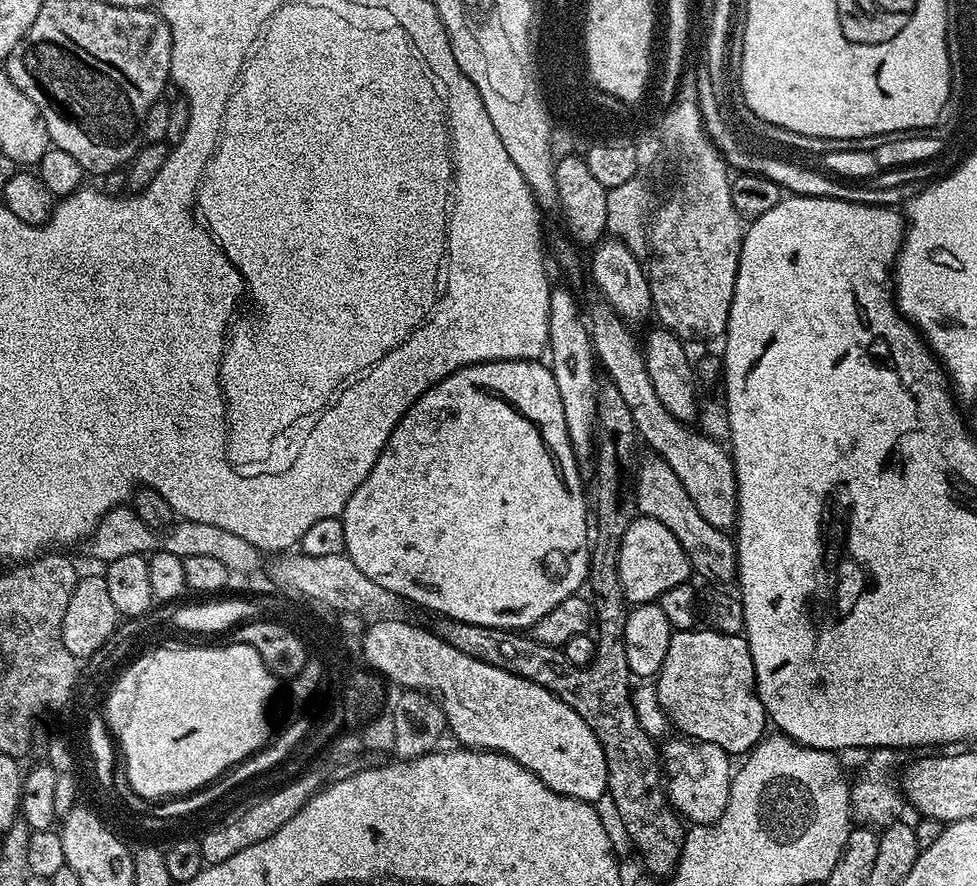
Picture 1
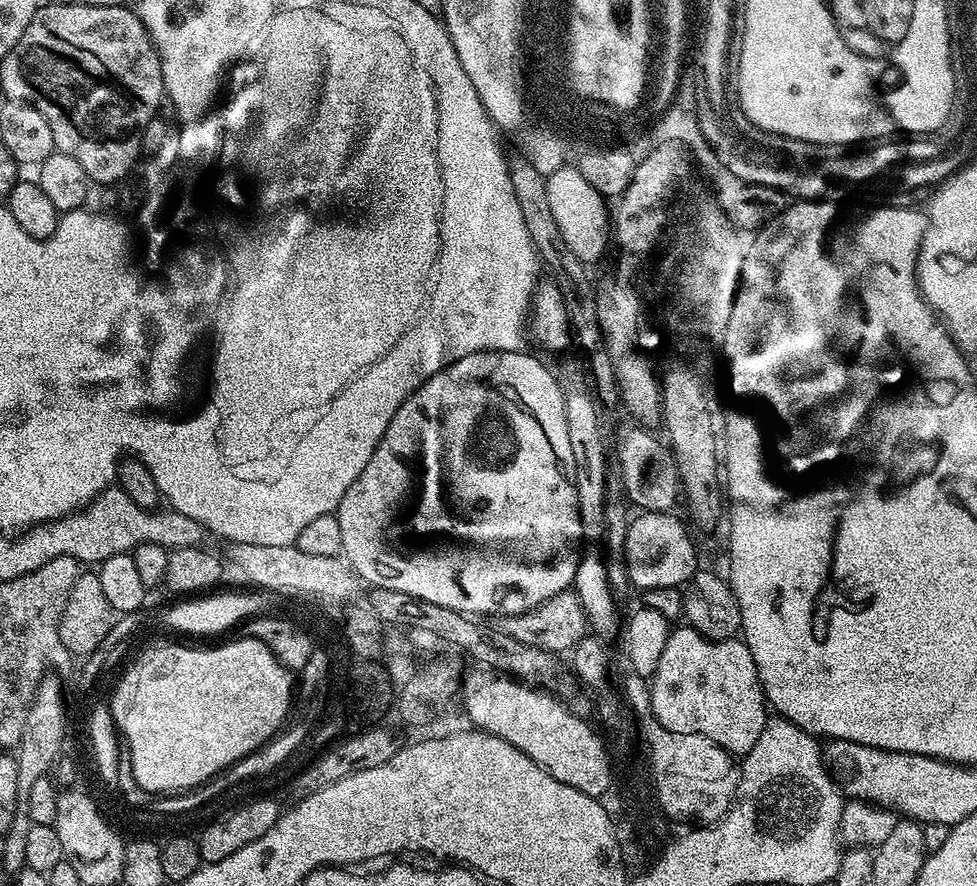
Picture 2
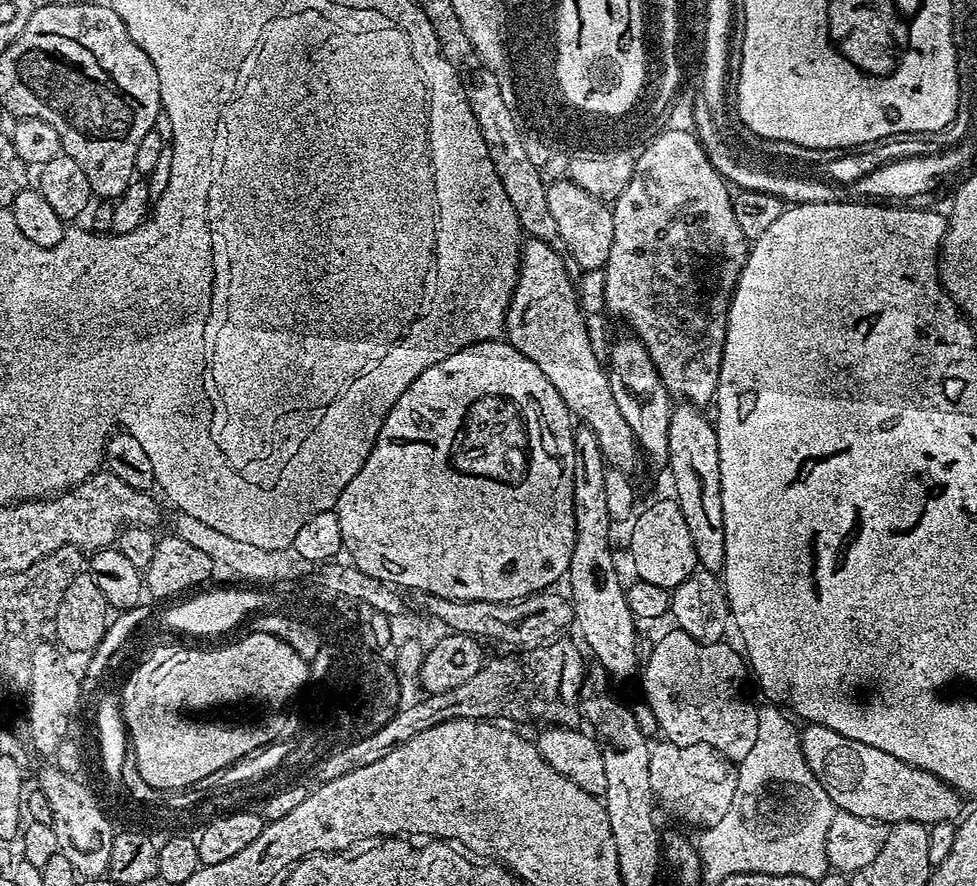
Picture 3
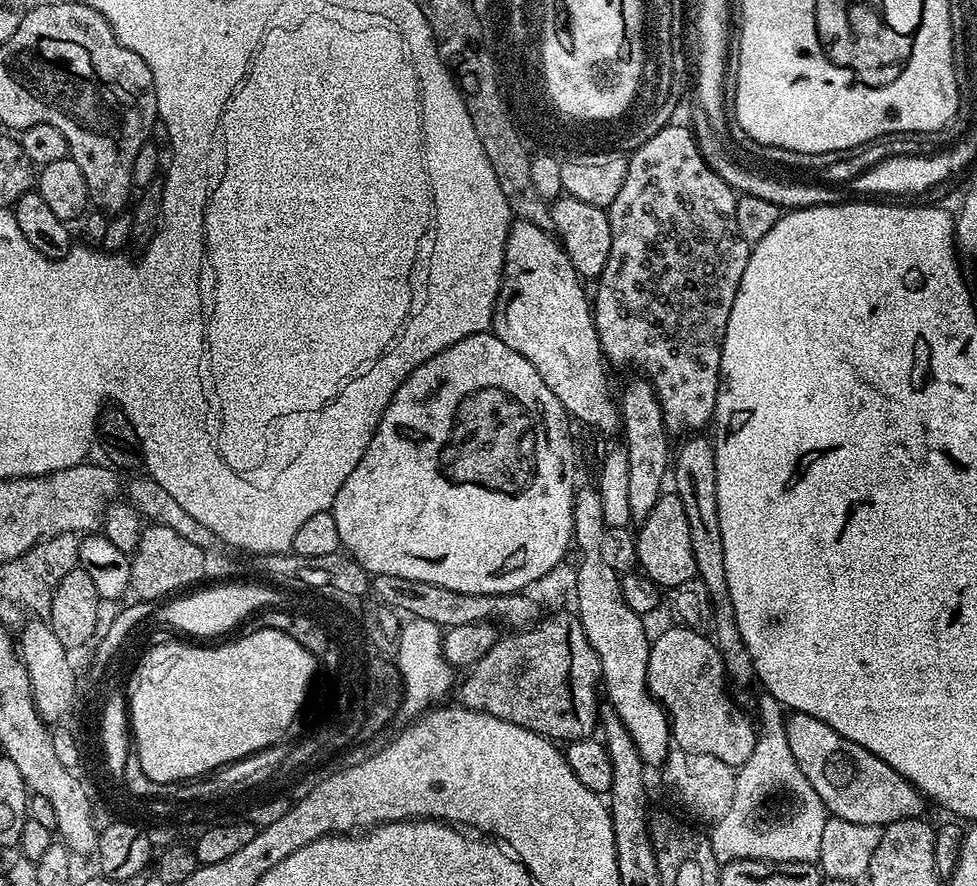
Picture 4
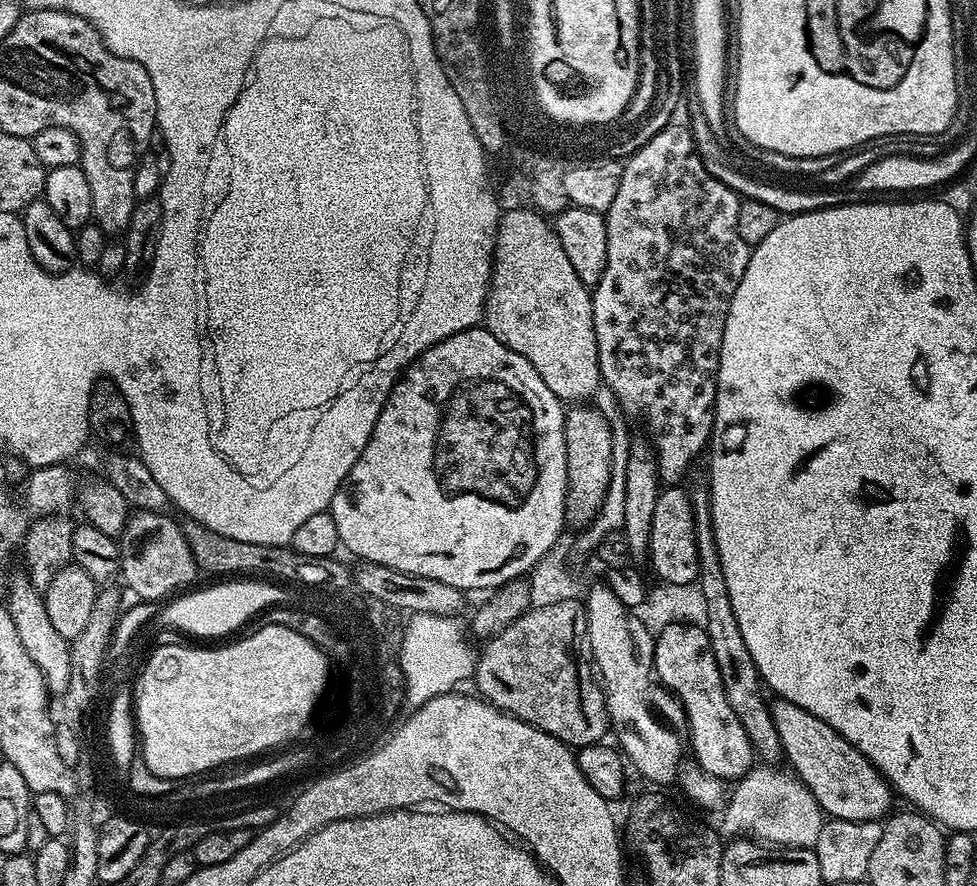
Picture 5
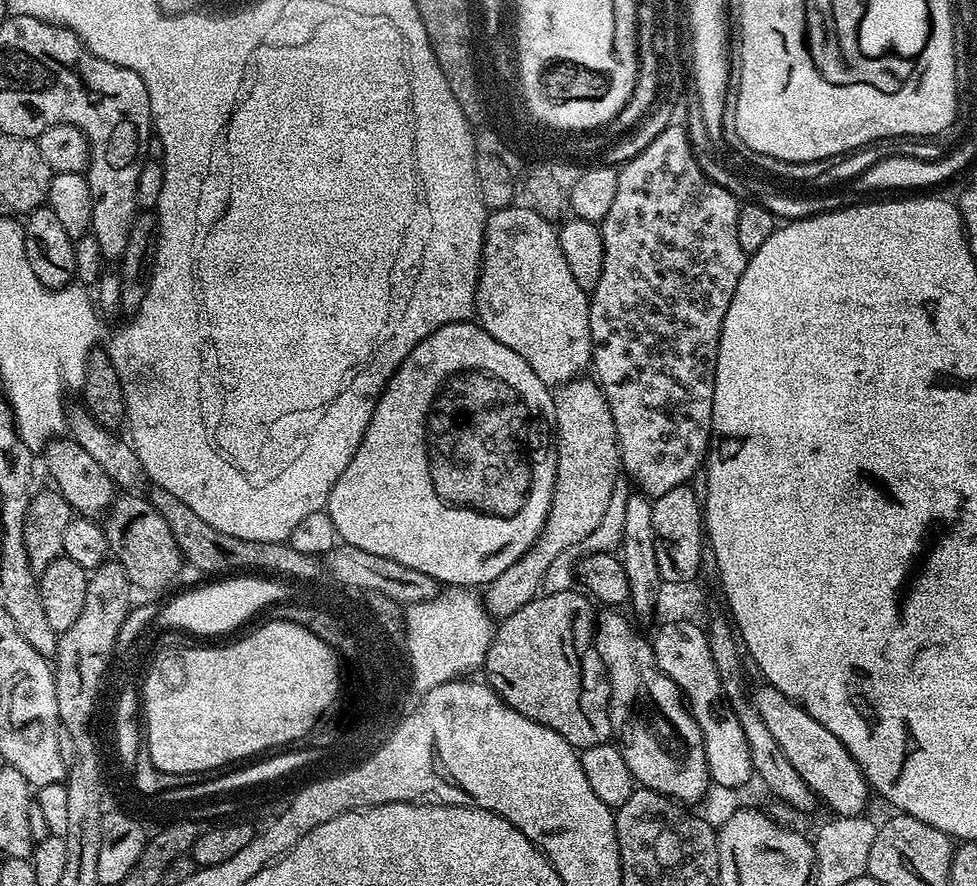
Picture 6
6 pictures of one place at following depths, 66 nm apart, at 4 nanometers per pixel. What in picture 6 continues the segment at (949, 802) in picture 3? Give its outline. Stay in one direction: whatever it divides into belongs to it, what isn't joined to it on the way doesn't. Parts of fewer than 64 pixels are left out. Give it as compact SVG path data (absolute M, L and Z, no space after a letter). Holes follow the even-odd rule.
M764 682L761 688L751 693L750 699L753 706L762 716L762 722L766 722L766 730L770 730L770 735L774 737L774 742L782 746L786 758L802 774L802 778L808 783L808 789L813 796L824 800L833 808L836 816L858 816L865 811L864 807L868 804L870 789L868 779L862 774L858 762L846 750L822 722L810 718L802 706L798 706L782 690L778 690L774 685Z

